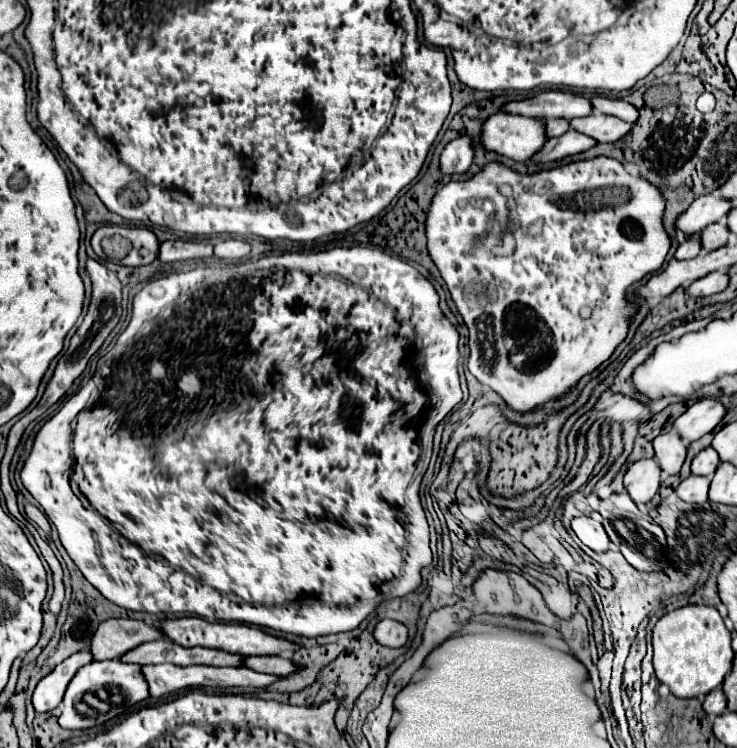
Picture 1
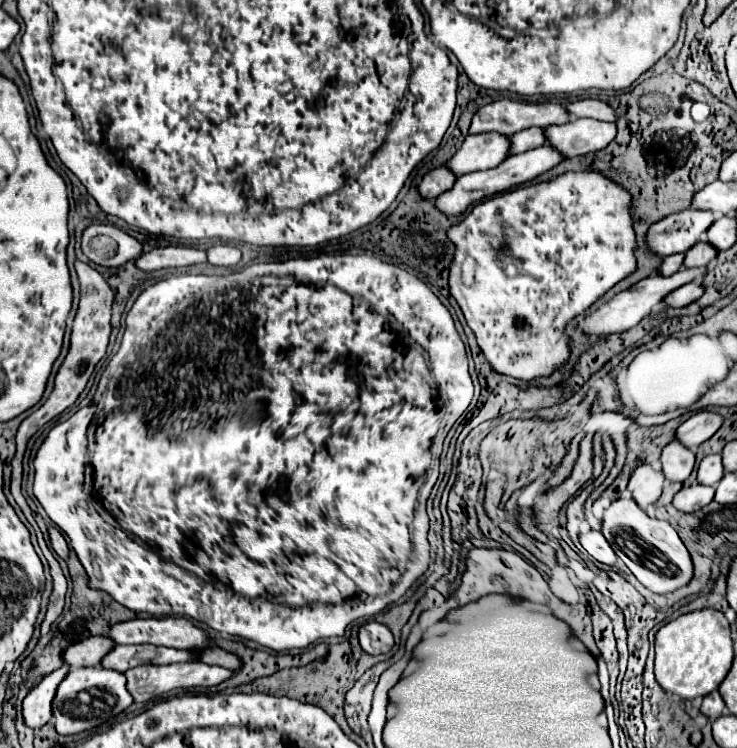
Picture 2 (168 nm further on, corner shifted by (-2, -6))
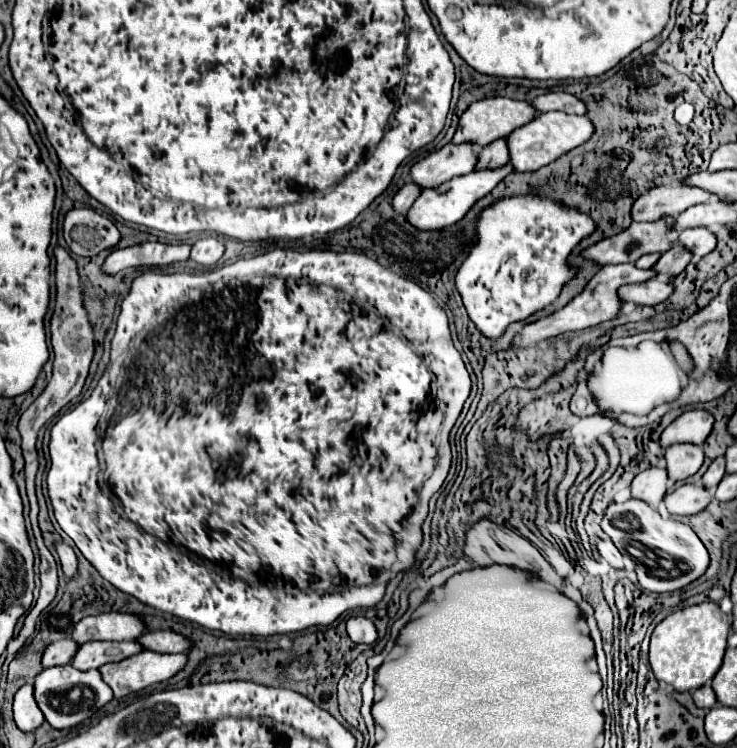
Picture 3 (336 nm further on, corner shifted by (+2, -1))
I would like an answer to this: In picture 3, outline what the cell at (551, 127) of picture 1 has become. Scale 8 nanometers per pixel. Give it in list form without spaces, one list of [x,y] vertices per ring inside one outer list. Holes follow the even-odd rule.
[[[497,139],[489,145],[485,145],[479,153],[479,163],[477,163],[477,169],[497,169],[501,165],[505,165],[509,161],[509,147],[507,147],[507,141],[503,139]]]

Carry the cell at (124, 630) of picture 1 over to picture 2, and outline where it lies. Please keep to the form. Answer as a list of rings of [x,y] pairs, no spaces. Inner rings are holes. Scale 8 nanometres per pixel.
[[[93,636],[81,642],[75,642],[65,648],[63,660],[69,668],[83,668],[83,666],[99,666],[101,658],[113,648],[115,644],[107,636]]]

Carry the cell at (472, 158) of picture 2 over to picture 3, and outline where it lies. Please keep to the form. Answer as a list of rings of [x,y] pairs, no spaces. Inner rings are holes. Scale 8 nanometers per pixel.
[[[449,143],[419,163],[413,165],[411,177],[417,185],[425,187],[437,187],[451,177],[471,173],[479,161],[479,147],[469,145],[469,143]]]

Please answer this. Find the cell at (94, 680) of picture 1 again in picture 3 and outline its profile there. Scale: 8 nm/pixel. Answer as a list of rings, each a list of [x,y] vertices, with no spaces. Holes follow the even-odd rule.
[[[71,663],[61,667],[47,667],[35,677],[35,697],[37,705],[41,707],[47,723],[55,729],[69,729],[85,719],[89,719],[93,713],[97,713],[103,705],[113,701],[113,689],[103,681],[101,673],[97,669],[79,671]]]

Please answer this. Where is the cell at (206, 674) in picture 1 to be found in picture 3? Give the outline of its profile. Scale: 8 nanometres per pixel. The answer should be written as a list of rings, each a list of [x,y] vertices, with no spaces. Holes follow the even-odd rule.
[[[137,653],[125,661],[103,665],[99,671],[105,683],[113,689],[115,697],[127,697],[131,691],[137,693],[149,685],[161,683],[177,675],[187,665],[187,655],[163,655],[163,653]]]

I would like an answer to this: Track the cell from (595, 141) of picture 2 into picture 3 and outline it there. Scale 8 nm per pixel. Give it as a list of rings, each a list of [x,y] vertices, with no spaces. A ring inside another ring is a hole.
[[[561,111],[539,113],[531,123],[523,125],[521,129],[515,129],[507,137],[511,165],[515,167],[515,171],[537,171],[543,165],[549,165],[557,157],[561,157],[561,155],[569,153],[571,149],[589,141],[593,137],[593,133],[595,133],[595,125],[585,115],[569,115],[569,113],[561,113]]]

